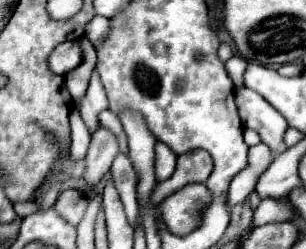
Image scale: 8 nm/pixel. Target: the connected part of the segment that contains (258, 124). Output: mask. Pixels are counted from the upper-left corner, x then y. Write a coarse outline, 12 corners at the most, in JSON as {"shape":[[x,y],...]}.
{"shape":[[236,88],[236,106],[246,128],[260,134],[272,152],[286,150],[288,128],[260,94]]}

